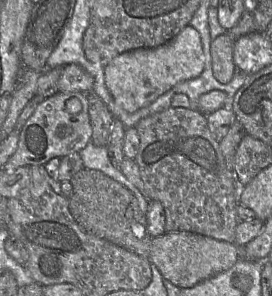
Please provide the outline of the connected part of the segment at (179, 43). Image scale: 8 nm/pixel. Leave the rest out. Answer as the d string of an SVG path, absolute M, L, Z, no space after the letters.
M185 26L175 37L156 48L121 53L104 66L105 84L117 105L133 113L149 105L177 83L198 77L204 69L204 54L198 31Z

